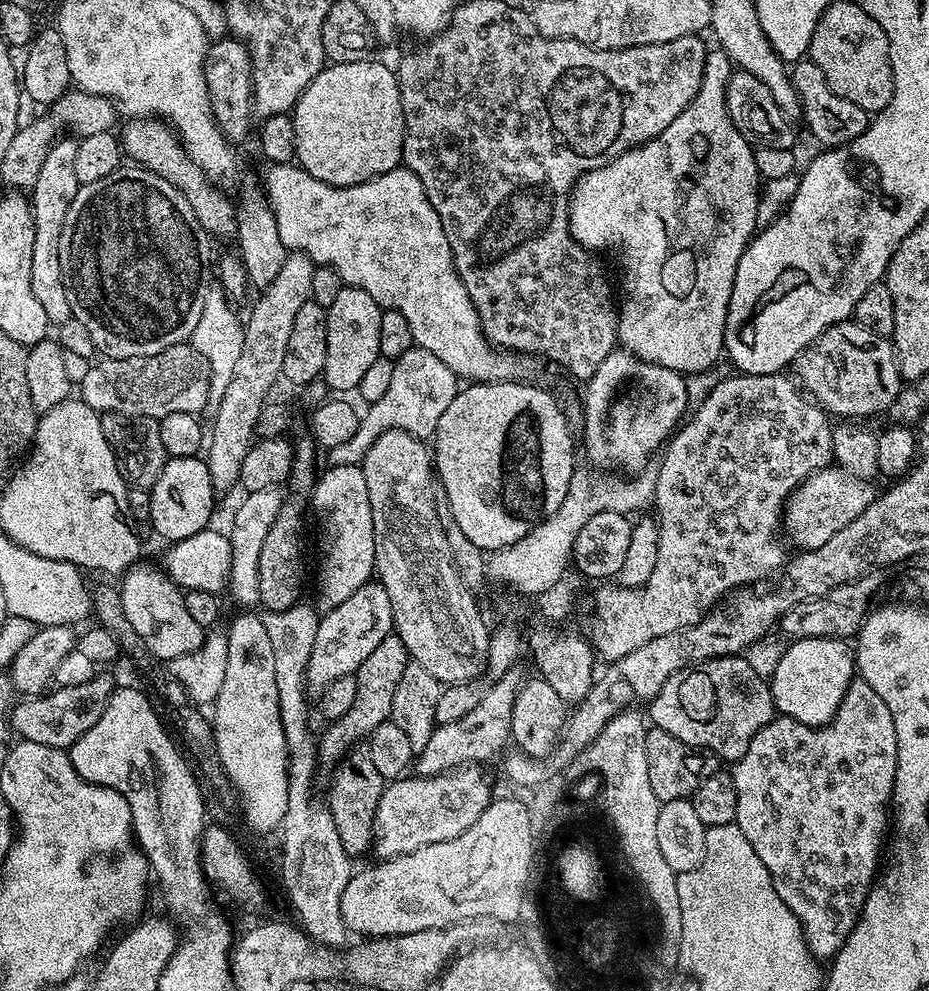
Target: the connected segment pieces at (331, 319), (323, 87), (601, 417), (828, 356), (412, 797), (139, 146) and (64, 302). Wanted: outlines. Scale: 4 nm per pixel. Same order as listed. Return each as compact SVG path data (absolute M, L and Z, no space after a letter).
M342 286L327 310L326 366L322 379L333 393L348 394L358 388L366 370L381 356L378 330L382 330L382 309L366 290Z
M373 58L345 64L329 63L306 86L290 115L294 122L296 142L295 163L314 178L335 188L345 188L366 182L378 174L401 167L404 155L404 111L397 73Z
M613 350L594 370L583 388L584 452L590 463L600 467L597 469L615 470L620 474L634 474L637 473L634 471L646 467L647 460L656 451L656 455L661 451L662 445L675 433L690 408L688 383L681 373L639 360L627 350Z
M851 319L830 326L810 347L802 350L794 372L805 393L825 412L833 417L840 416L836 418L864 418L860 416L887 413L902 391L902 377L891 339L870 334L866 326Z
M461 766L437 776L412 774L409 780L393 779L384 789L374 820L372 838L377 857L392 860L422 850L422 846L458 838L458 834L470 830L494 799L484 770L480 766Z
M132 118L127 123L124 132L122 131L123 155L127 159L129 156L132 159L129 161L135 162L139 167L166 178L166 182L175 186L186 198L186 202L190 202L198 222L209 236L217 241L232 240L236 235L237 205L220 189L223 187L213 183L207 173L193 162L188 151L180 143L179 135L159 118Z
M75 139L57 140L46 154L46 162L42 162L38 182L30 190L34 214L34 266L30 272L32 289L42 310L46 310L46 318L56 326L72 319L70 298L62 278L62 262L59 261L59 242L62 222L66 222L66 210L70 210L70 202L74 202L74 194L81 186L78 174L74 174L74 157L77 155L78 143Z

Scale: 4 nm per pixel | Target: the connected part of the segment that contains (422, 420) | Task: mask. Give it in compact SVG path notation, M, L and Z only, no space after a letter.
M412 347L406 354L399 356L393 366L390 388L377 401L369 403L364 412L357 433L344 445L334 446L330 450L332 464L360 464L366 450L388 428L397 428L409 432L411 436L421 438L435 437L438 418L446 414L446 406L454 402L458 391L458 377L442 362L442 358L430 350Z

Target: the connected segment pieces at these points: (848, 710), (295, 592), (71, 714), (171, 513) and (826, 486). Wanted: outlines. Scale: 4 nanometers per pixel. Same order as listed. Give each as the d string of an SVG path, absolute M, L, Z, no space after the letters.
M854 678L849 682L849 688L833 714L833 718L828 724L820 727L812 727L798 722L794 718L780 714L773 718L769 724L762 726L754 738L750 738L750 746L746 746L746 754L731 765L730 771L734 778L734 790L738 790L738 814L736 815L736 825L746 834L746 842L754 846L754 854L762 858L762 866L772 879L774 890L778 890L778 898L790 906L790 914L798 918L798 922L804 931L806 946L817 958L831 958L842 950L846 938L854 930L854 926L860 917L862 906L868 897L868 891L872 888L874 877L877 875L878 868L876 863L881 863L880 847L885 847L886 833L890 828L890 805L892 802L892 791L894 790L894 770L896 769L896 759L898 758L898 746L894 738L894 722L890 718L890 710L884 708L882 698L874 694L874 686L870 682Z
M285 499L282 510L278 514L278 518L274 520L274 526L270 526L270 534L266 534L266 542L262 542L262 554L258 557L258 590L260 591L260 604L269 612L286 612L297 607L296 604L300 600L300 591L304 588L304 508L306 512L306 504L300 500Z
M97 674L94 678L90 678L90 682L82 682L82 686L53 687L41 695L21 699L10 713L11 731L15 735L17 732L20 740L38 742L42 746L71 749L72 744L78 742L78 738L82 738L82 734L86 734L86 730L90 730L90 726L94 726L98 718L102 718L102 710L106 710L106 702L110 702L113 691L114 683L112 684L111 678L104 674Z
M200 456L171 457L166 462L162 474L158 474L158 478L154 481L150 489L150 527L162 539L168 540L167 542L190 538L213 523L212 511L216 508L216 499L218 499L218 493L210 478L207 459Z
M829 466L806 477L784 503L782 532L787 543L807 550L830 542L838 530L846 530L846 526L850 526L850 522L854 522L854 518L858 518L858 514L862 514L862 510L876 500L878 488L872 483L868 478L849 476L839 466Z

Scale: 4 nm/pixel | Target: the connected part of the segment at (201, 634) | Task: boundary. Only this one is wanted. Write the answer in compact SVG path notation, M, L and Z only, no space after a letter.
M137 562L123 573L118 587L122 598L122 610L126 610L127 621L138 630L138 635L146 642L150 653L160 661L167 662L174 658L182 658L182 654L190 654L204 644L206 630L190 618L186 610L184 592L179 584L169 578L163 567Z

